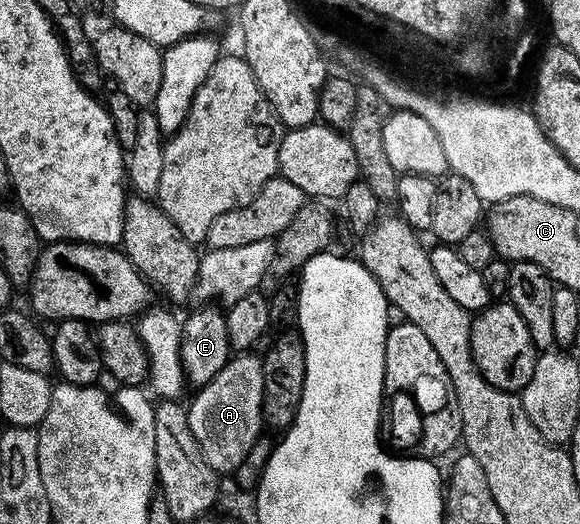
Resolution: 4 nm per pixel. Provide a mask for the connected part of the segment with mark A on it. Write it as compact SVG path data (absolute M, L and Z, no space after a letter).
M246 351L241 355L231 356L229 363L208 383L203 389L197 390L191 399L190 405L186 409L186 418L188 427L204 455L204 459L214 468L219 475L233 474L235 469L244 463L248 451L260 440L261 429L264 429L264 418L262 404L265 395L265 373L262 366L263 358L255 355L253 352Z

